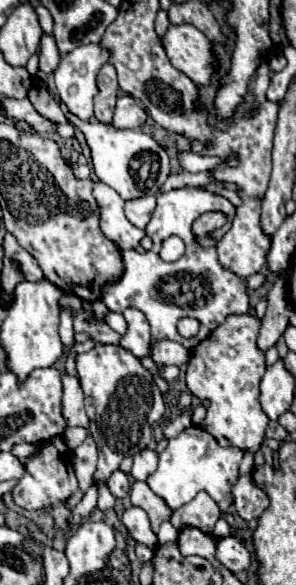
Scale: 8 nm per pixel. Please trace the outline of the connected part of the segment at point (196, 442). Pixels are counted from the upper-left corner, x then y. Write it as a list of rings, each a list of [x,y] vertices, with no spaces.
[[[191,426],[169,440],[167,448],[159,456],[159,468],[147,478],[147,484],[157,496],[161,496],[169,504],[171,510],[191,502],[199,492],[207,492],[217,502],[221,512],[227,512],[227,508],[233,504],[231,490],[239,478],[241,458],[241,450],[235,450],[231,446],[221,448],[217,440],[201,426]]]

